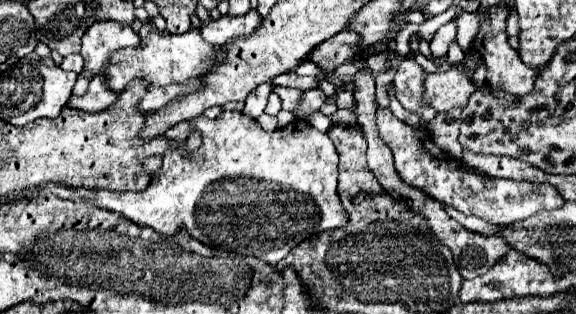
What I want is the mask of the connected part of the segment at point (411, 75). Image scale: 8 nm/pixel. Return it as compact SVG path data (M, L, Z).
M406 59L397 68L395 74L395 98L401 102L403 108L419 112L425 122L431 122L437 112L431 108L421 106L423 98L423 68L414 59Z

